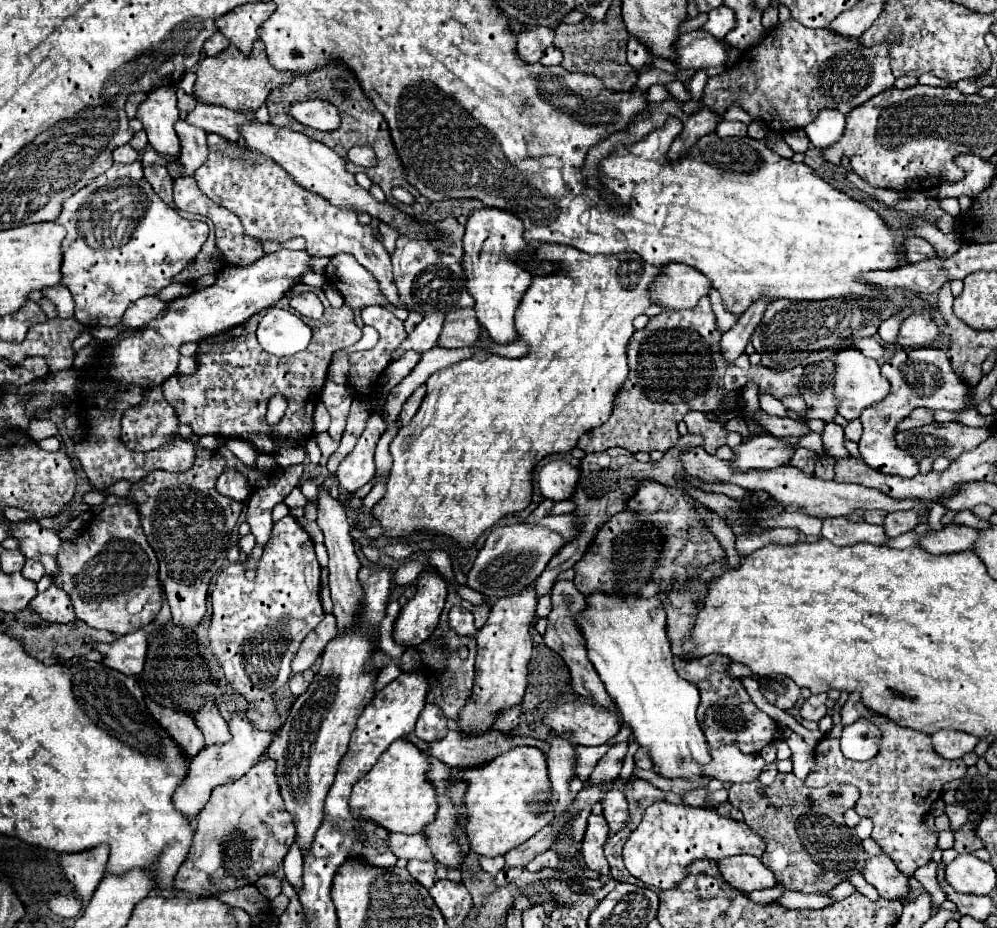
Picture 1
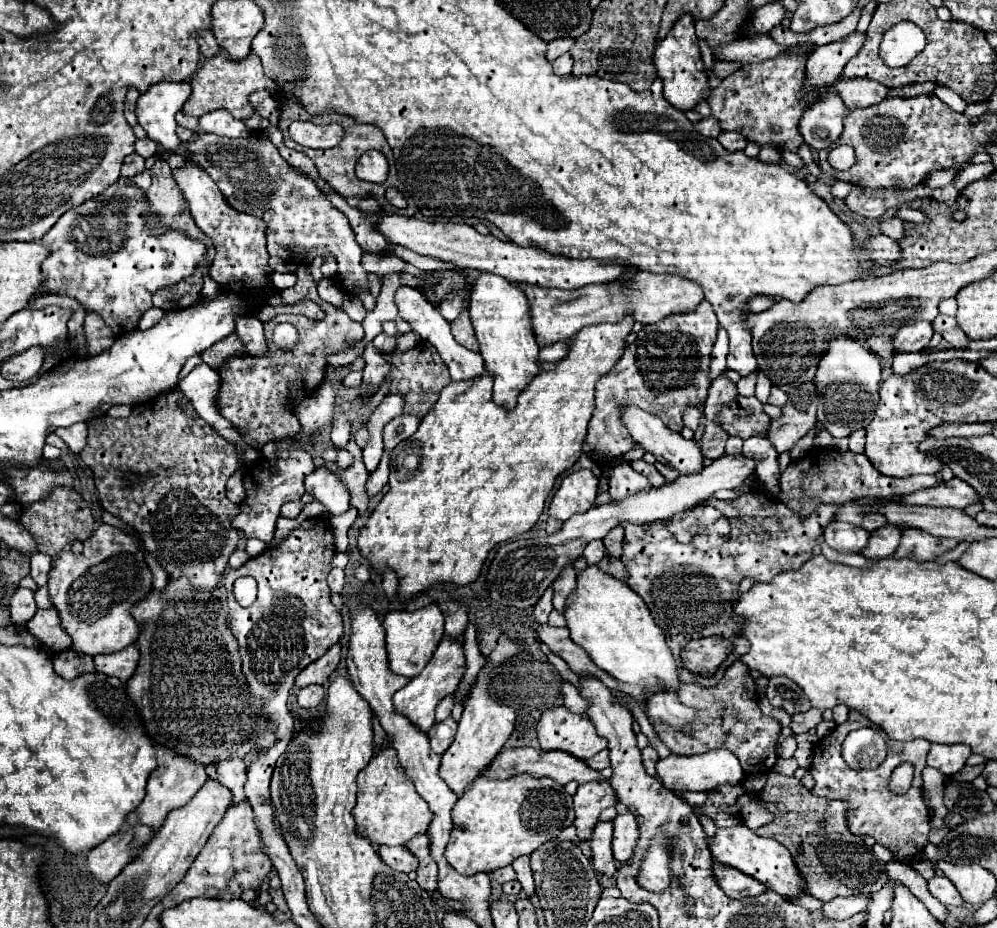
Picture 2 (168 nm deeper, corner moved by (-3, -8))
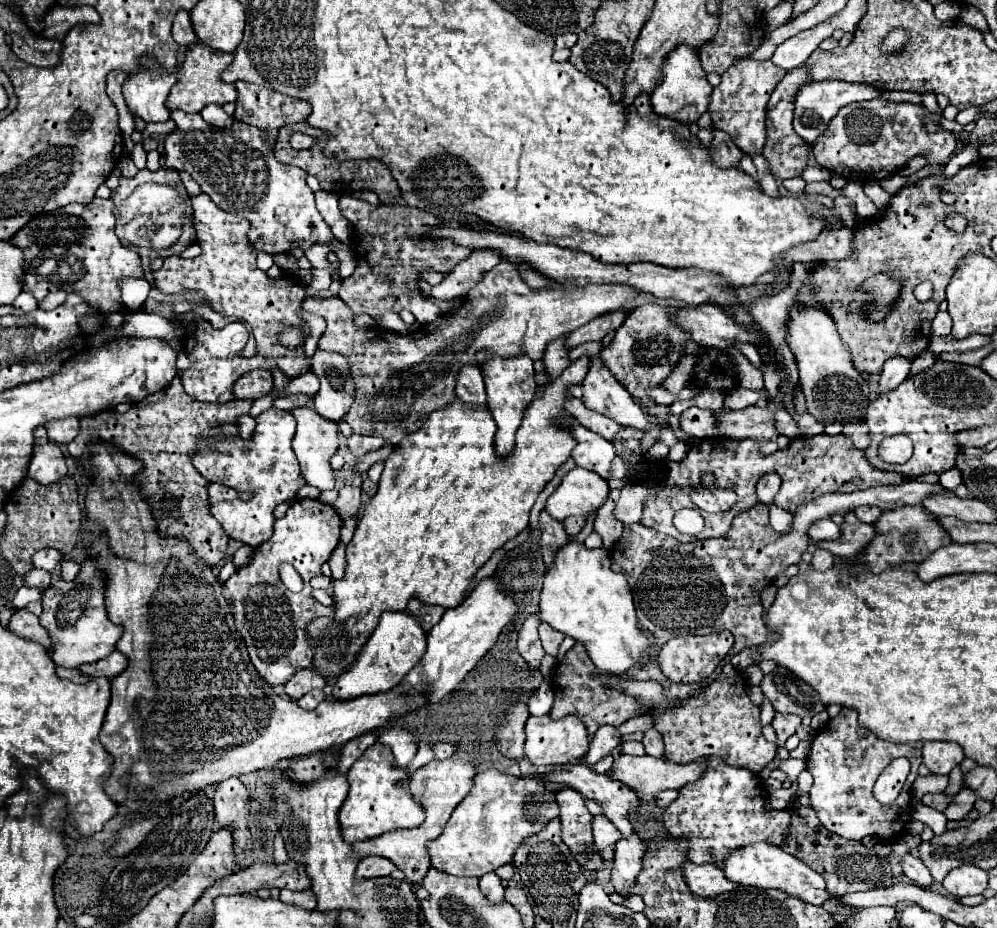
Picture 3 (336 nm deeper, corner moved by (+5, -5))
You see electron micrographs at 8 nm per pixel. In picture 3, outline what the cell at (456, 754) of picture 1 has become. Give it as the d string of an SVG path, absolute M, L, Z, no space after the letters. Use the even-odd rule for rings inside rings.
M573 764L573 766L557 768L557 770L551 772L551 774L543 774L541 780L563 782L563 784L575 788L581 796L595 800L595 802L601 806L603 814L617 826L617 830L619 830L625 838L629 838L629 836L635 832L635 826L633 826L633 822L631 822L629 816L639 808L639 796L637 796L633 790L629 790L627 786L623 786L623 784L619 784L619 782L611 782L611 778L607 778L607 774L595 774L595 772L591 772L585 764Z

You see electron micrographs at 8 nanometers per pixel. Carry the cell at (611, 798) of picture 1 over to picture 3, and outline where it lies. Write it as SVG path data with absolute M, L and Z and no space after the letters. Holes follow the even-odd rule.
M631 834L631 838L621 838L617 842L615 860L611 868L611 882L619 896L627 896L637 884L637 874L643 868L645 850L647 846L637 834Z

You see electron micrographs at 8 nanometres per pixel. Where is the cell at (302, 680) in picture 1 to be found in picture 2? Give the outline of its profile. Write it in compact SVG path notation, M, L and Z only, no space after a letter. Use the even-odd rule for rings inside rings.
M307 685L299 689L297 703L299 707L317 707L319 701L323 701L323 693L325 693L323 685Z

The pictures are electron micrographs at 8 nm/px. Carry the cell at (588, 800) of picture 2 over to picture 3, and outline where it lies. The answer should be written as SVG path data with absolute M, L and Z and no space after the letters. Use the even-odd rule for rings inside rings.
M563 788L555 794L559 804L559 820L561 820L561 840L569 846L577 864L587 872L597 872L607 868L607 862L601 858L595 848L591 834L591 820L583 796L573 788Z

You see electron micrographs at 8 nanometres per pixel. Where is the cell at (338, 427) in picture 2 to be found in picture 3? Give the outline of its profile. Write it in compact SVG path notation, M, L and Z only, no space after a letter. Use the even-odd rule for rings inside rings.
M317 348L311 358L311 372L321 382L319 392L313 396L315 410L329 420L341 420L355 398L355 384L347 358L339 352Z

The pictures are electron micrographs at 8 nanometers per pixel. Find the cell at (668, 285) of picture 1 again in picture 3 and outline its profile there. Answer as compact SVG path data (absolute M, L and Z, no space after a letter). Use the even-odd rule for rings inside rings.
M501 260L467 294L461 308L441 314L435 322L415 330L415 356L413 332L395 334L381 326L357 328L353 324L355 314L337 296L307 296L303 310L323 316L327 322L319 348L339 352L351 362L357 394L343 420L355 434L381 436L397 446L401 438L411 432L413 418L417 432L429 414L443 410L457 398L455 378L463 366L483 366L491 356L529 356L531 360L541 360L545 346L561 334L569 334L601 314L619 308L633 310L637 294L635 288L619 284L529 290L517 268L511 266L511 262Z

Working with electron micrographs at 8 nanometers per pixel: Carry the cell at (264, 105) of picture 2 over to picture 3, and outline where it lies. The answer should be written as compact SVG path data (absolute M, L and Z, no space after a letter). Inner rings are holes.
M235 82L237 88L237 110L235 110L235 120L243 120L251 126L257 126L259 130L263 130L263 140L267 142L267 146L275 146L277 142L277 132L279 128L287 126L287 124L295 124L295 122L305 122L311 114L311 104L299 98L291 98L285 96L281 92L275 92L267 86L261 84L249 84L249 82Z

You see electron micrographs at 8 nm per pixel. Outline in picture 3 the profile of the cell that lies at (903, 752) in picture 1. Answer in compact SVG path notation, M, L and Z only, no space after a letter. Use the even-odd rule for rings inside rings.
M841 708L841 712L831 718L823 732L813 740L811 754L807 756L807 770L813 774L813 786L809 790L813 810L817 812L821 824L847 840L861 840L865 836L881 840L897 840L905 834L909 824L909 798L911 784L917 778L917 768L921 764L923 742L897 744L877 738L871 730L857 724L855 708ZM895 758L907 758L911 762L911 774L893 804L881 804L873 796L873 784L877 774L883 772Z

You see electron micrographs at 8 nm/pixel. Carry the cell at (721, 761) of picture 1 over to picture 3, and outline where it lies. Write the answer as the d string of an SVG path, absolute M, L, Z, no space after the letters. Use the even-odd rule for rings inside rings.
M619 754L609 772L611 780L623 782L627 788L639 794L657 794L661 790L679 790L687 782L693 782L703 774L705 760L675 766L665 758L651 756L629 756Z

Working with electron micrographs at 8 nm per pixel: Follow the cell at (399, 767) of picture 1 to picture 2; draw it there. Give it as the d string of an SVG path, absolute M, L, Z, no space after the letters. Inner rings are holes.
M395 749L375 753L369 765L357 775L357 785L357 805L353 809L357 833L375 845L403 845L403 841L411 841L425 833L433 821L433 811L415 791L415 785L401 767Z

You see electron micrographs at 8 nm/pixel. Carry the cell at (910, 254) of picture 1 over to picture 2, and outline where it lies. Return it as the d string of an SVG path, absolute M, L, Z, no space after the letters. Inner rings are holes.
M875 235L865 243L867 249L867 257L879 265L887 265L893 267L899 263L901 259L901 249L899 249L899 241L887 237L887 235Z

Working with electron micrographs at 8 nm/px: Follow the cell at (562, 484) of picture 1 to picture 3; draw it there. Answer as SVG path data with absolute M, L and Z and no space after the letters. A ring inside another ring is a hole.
M573 468L559 488L547 500L545 510L555 520L565 520L569 516L589 516L597 512L609 496L607 480L585 468Z

